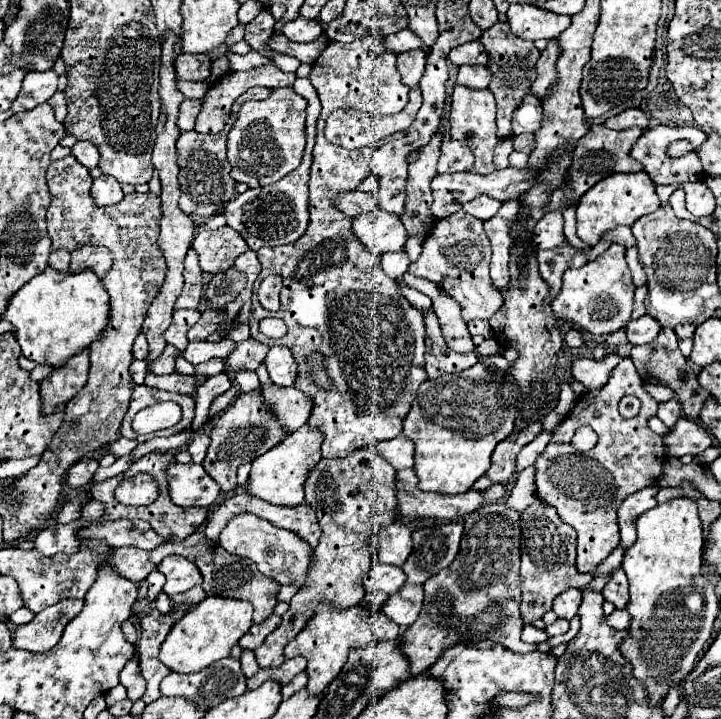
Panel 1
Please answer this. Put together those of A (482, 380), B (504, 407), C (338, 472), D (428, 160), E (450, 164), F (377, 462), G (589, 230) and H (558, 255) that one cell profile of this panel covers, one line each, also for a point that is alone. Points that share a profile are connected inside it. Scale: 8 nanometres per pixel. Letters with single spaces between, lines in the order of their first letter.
A B
C F
D
E
G
H

